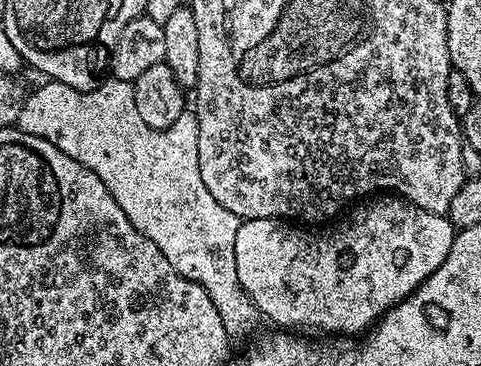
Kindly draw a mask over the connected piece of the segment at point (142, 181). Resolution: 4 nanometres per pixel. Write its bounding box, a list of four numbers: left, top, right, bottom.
[17,78,260,338]

